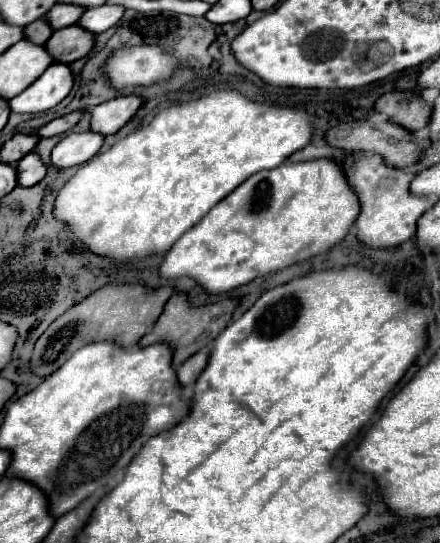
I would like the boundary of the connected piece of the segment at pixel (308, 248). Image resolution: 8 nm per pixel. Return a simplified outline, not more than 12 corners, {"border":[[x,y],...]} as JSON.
{"border":[[333,160],[245,180],[165,254],[205,294],[319,256],[359,214]]}

